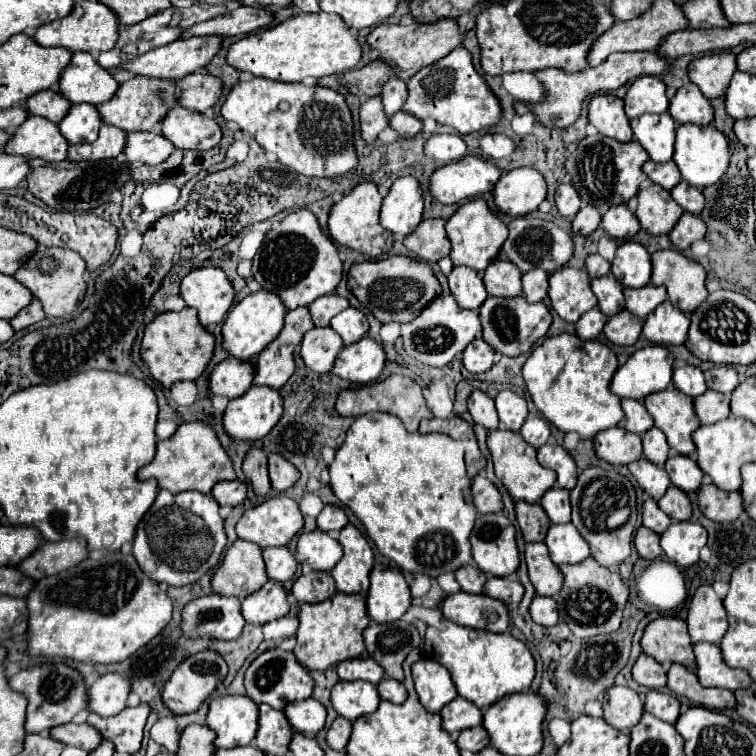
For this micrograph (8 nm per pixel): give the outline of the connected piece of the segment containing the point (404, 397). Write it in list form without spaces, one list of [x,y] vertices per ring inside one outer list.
[[[394,374],[394,376],[390,376],[382,382],[342,390],[338,394],[338,400],[336,400],[336,410],[342,416],[360,416],[360,414],[366,414],[366,412],[388,412],[388,414],[398,416],[404,422],[406,430],[410,430],[410,432],[418,430],[418,422],[422,418],[432,418],[432,412],[428,410],[428,406],[424,402],[420,386],[412,380],[408,380],[408,378],[398,376],[398,374]]]

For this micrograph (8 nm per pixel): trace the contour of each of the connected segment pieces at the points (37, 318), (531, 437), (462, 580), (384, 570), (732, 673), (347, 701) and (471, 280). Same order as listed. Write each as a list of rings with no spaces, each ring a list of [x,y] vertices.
[[[34,298],[26,308],[20,310],[20,314],[14,320],[10,320],[10,324],[12,324],[14,330],[24,330],[24,328],[28,328],[32,324],[42,322],[44,318],[46,316],[44,316],[44,310],[42,310],[42,302]]]
[[[528,418],[528,420],[524,422],[520,434],[522,434],[522,438],[524,438],[530,446],[540,448],[540,446],[544,446],[544,444],[548,442],[548,438],[550,438],[550,426],[548,426],[548,422],[546,422],[544,418]]]
[[[474,564],[470,566],[462,566],[456,570],[456,580],[460,584],[460,588],[468,594],[480,594],[486,582],[486,576],[480,568],[476,568]]]
[[[374,564],[370,570],[370,590],[366,596],[368,618],[378,624],[400,620],[408,610],[410,600],[410,588],[400,568]]]
[[[708,642],[694,644],[694,656],[698,664],[696,676],[702,686],[738,690],[738,688],[748,688],[752,684],[744,670],[726,666],[720,654],[720,648],[716,644],[708,644]]]
[[[340,680],[332,688],[330,702],[340,716],[354,720],[356,716],[364,716],[364,714],[374,712],[380,704],[380,698],[378,698],[376,686],[370,682],[364,682],[364,680],[344,682],[344,680]]]
[[[456,266],[448,276],[450,292],[462,308],[476,310],[486,300],[486,290],[482,278],[468,266]]]

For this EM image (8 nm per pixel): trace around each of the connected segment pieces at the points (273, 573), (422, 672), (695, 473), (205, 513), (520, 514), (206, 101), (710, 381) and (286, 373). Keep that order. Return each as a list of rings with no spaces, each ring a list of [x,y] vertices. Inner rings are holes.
[[[278,546],[278,548],[266,548],[262,552],[262,558],[264,558],[264,564],[266,564],[266,574],[268,574],[268,580],[274,580],[274,582],[288,582],[294,572],[296,572],[296,558],[294,554],[284,548],[284,546]]]
[[[418,660],[412,664],[412,678],[420,704],[428,712],[440,712],[444,704],[458,696],[450,672],[434,660]]]
[[[670,456],[666,460],[664,470],[668,472],[670,480],[674,486],[678,486],[684,492],[694,492],[700,488],[700,480],[702,480],[702,470],[698,468],[696,460],[690,456]]]
[[[160,490],[152,508],[138,524],[134,536],[134,558],[148,578],[172,586],[186,586],[194,584],[200,576],[218,564],[224,546],[224,520],[218,514],[218,502],[212,496],[194,490],[180,494]],[[150,530],[154,530],[154,534],[150,534]],[[152,538],[162,540],[162,554],[154,550]]]
[[[522,500],[516,502],[516,520],[526,542],[542,542],[550,528],[548,516],[540,504],[528,504]]]
[[[206,70],[188,74],[186,78],[178,80],[178,86],[180,86],[180,106],[196,112],[206,112],[208,108],[212,108],[222,96],[224,88],[222,80],[218,76],[208,74]]]
[[[714,366],[704,372],[706,386],[720,394],[730,394],[738,386],[738,374],[732,366]]]
[[[296,308],[286,314],[286,322],[276,340],[270,342],[264,352],[260,352],[258,362],[254,366],[254,382],[252,386],[270,386],[280,390],[288,378],[294,374],[292,354],[296,346],[302,342],[306,330],[312,328],[312,320],[308,308]]]

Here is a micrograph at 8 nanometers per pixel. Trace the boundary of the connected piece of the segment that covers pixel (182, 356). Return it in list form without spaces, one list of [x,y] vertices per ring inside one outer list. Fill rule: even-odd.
[[[182,308],[180,312],[162,312],[146,326],[140,346],[140,358],[148,366],[152,378],[168,388],[174,382],[196,380],[212,358],[212,350],[214,336],[196,322],[196,310]]]

